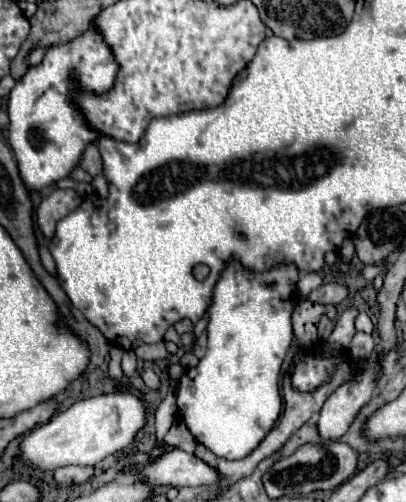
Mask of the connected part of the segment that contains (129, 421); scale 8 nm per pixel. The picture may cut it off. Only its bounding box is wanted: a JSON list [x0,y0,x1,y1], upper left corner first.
[22,391,148,469]

